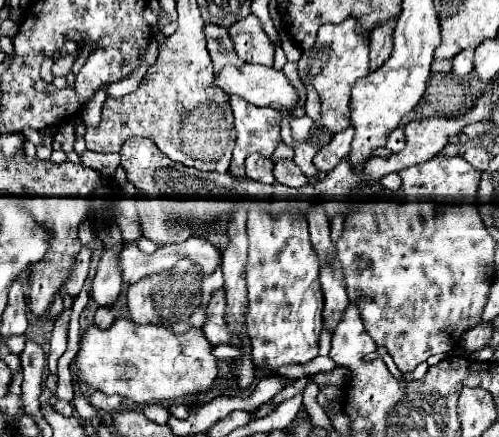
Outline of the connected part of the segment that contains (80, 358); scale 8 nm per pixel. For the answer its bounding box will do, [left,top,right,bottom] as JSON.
[71,318,217,404]

